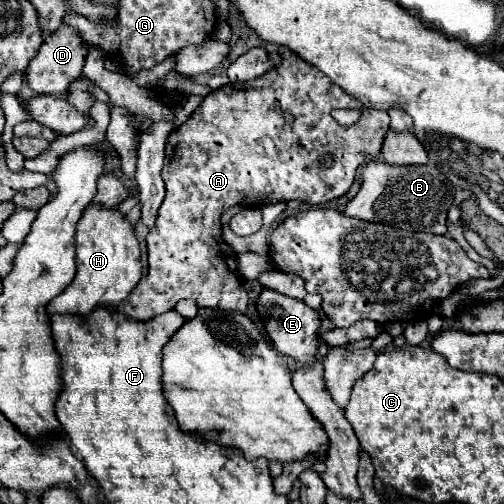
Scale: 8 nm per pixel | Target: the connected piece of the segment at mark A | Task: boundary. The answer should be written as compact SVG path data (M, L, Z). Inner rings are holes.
M278 48L278 54L282 56L282 62L278 66L274 66L272 70L268 70L264 76L258 76L254 80L248 82L240 82L240 84L226 84L214 92L210 92L204 102L196 108L196 112L176 130L172 130L168 144L166 144L166 162L162 168L162 178L166 184L166 198L158 210L158 220L156 226L150 230L150 234L146 236L146 244L148 244L148 274L142 276L142 280L136 284L136 288L118 304L118 312L134 318L134 320L148 320L154 318L160 312L172 310L178 300L184 298L196 298L198 300L198 308L220 308L220 310L234 310L234 312L246 312L248 308L248 294L242 286L242 280L238 276L238 264L236 264L236 254L234 250L224 244L222 240L222 224L220 224L220 216L226 208L236 206L236 204L244 204L244 206L252 206L252 208L262 208L264 204L270 202L290 202L290 200L300 200L306 204L324 204L332 198L338 198L342 194L348 192L348 188L354 182L356 170L360 164L364 164L364 160L376 160L384 142L384 136L388 132L388 124L390 124L390 116L384 110L372 110L372 108L364 108L364 104L360 104L360 100L356 100L354 96L348 96L342 88L336 88L336 84L332 84L322 72L316 72L316 68L310 68L310 64L304 64L302 60L296 58L294 52L290 52L290 48ZM334 108L358 108L362 112L360 120L348 128L340 126L334 118L332 118L332 110Z

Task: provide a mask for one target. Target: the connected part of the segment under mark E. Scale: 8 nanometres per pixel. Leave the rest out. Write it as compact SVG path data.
M262 290L260 300L258 300L258 312L264 320L264 326L266 326L270 340L276 344L276 350L280 354L292 358L300 366L316 362L318 332L320 332L320 316L316 310L308 308L302 300L288 298L284 294L274 292L274 290Z

